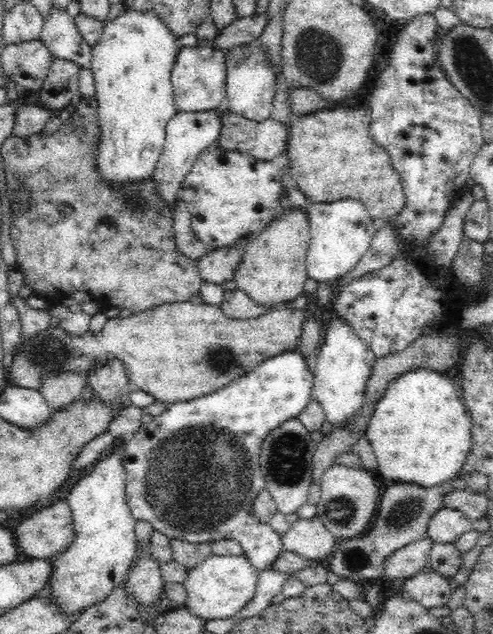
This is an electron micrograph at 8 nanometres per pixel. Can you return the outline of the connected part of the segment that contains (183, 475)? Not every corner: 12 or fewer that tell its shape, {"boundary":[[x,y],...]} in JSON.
{"boundary":[[299,347],[170,404],[128,441],[136,520],[234,539],[282,535],[249,514],[270,430],[313,399]]}

